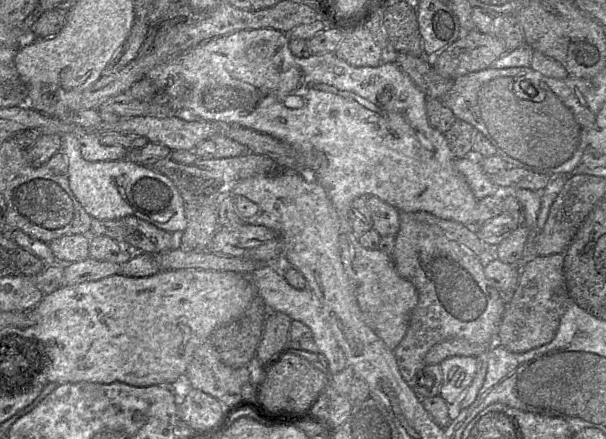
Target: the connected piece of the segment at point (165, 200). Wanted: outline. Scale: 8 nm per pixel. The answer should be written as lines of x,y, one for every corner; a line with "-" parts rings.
64,134
62,150
68,157
70,188
97,220
119,220
135,216
169,232
183,232
187,227
185,202
178,189
164,174
154,168
128,159
91,162
81,155
79,137

